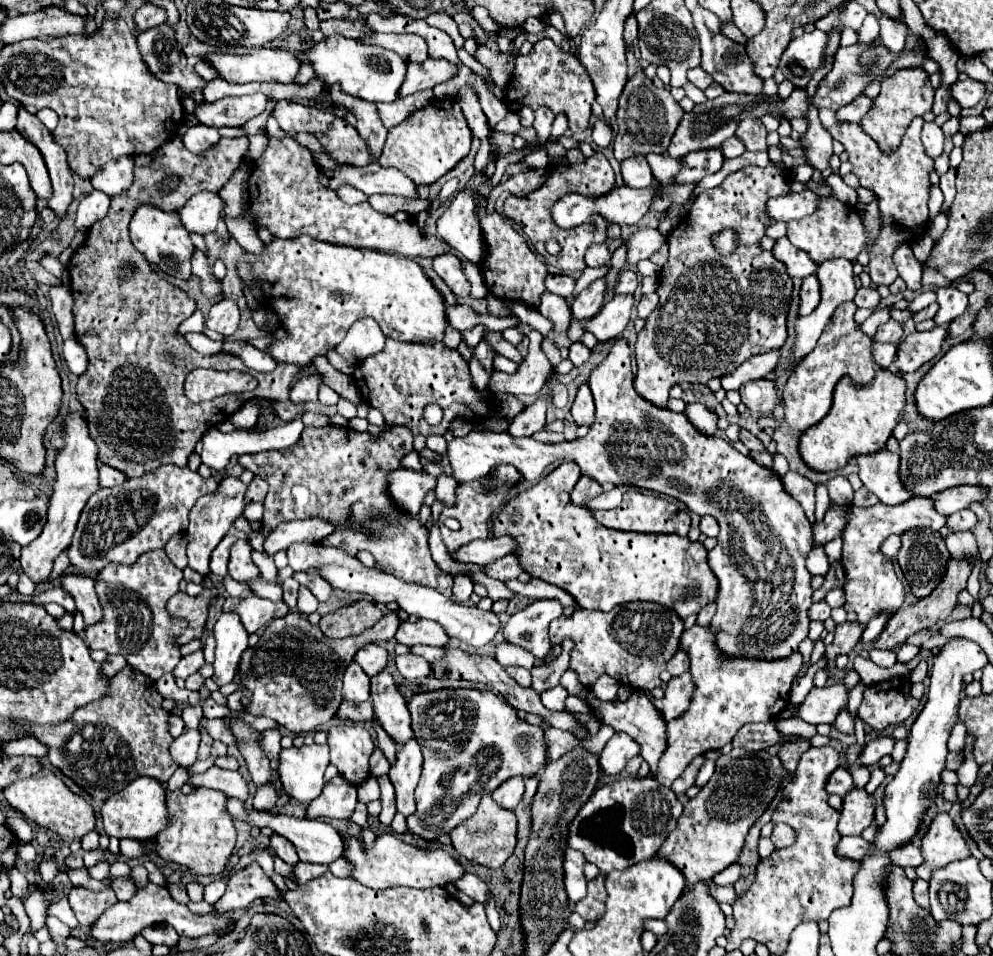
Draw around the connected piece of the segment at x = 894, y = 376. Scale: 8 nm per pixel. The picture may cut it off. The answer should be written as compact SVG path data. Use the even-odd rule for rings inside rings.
M878 369L874 379L868 385L854 385L852 379L840 379L836 389L834 389L834 403L828 411L828 415L816 423L812 429L806 429L800 435L798 441L798 453L802 457L802 461L812 469L812 471L838 471L842 467L846 467L846 463L858 455L870 455L876 453L880 449L884 449L888 437L892 435L892 429L896 427L896 423L902 417L902 409L904 409L904 389L906 383L898 373L890 373L888 369Z

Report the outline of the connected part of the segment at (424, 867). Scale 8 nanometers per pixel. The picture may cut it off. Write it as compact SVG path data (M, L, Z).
M390 833L376 835L374 845L370 845L370 847L364 841L348 835L344 839L342 857L354 867L350 877L370 889L388 889L394 885L406 885L406 887L414 887L414 889L428 889L432 885L444 887L446 883L458 879L464 873L462 865L456 863L444 849L420 851L418 847L406 845L404 841L396 839Z

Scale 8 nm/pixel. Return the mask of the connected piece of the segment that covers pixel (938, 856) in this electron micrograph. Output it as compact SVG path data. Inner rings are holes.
M938 813L922 839L922 855L926 861L916 869L918 877L928 881L936 867L944 867L952 861L966 859L970 849L948 813Z

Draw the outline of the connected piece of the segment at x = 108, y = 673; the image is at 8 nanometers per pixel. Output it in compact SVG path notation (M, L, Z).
M108 655L108 657L102 661L100 677L110 679L110 677L114 677L114 675L116 675L120 669L124 669L124 667L126 667L124 657L120 657L120 655Z

